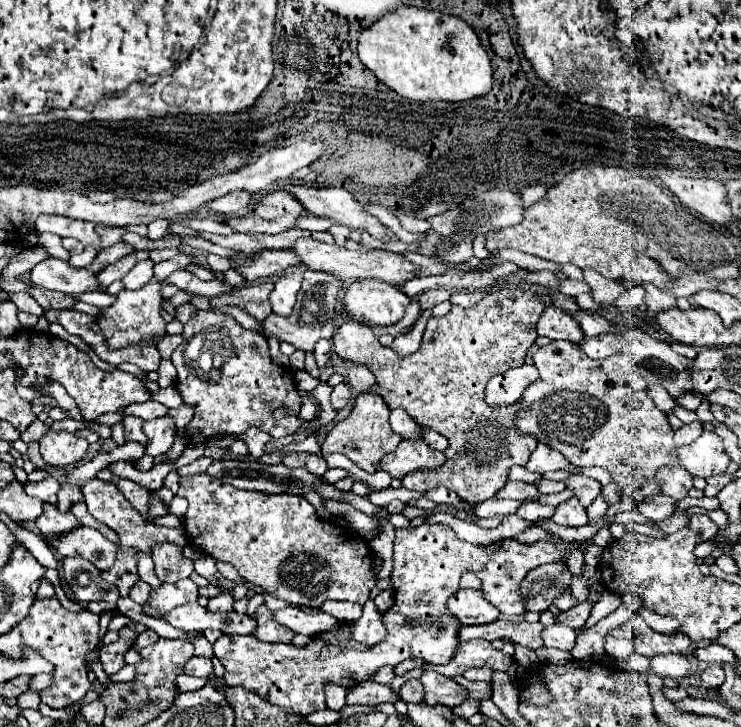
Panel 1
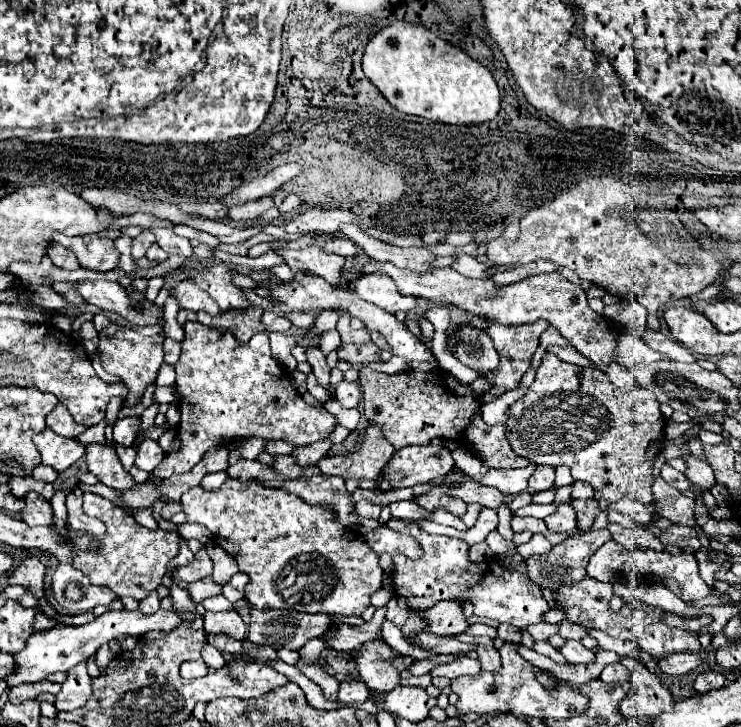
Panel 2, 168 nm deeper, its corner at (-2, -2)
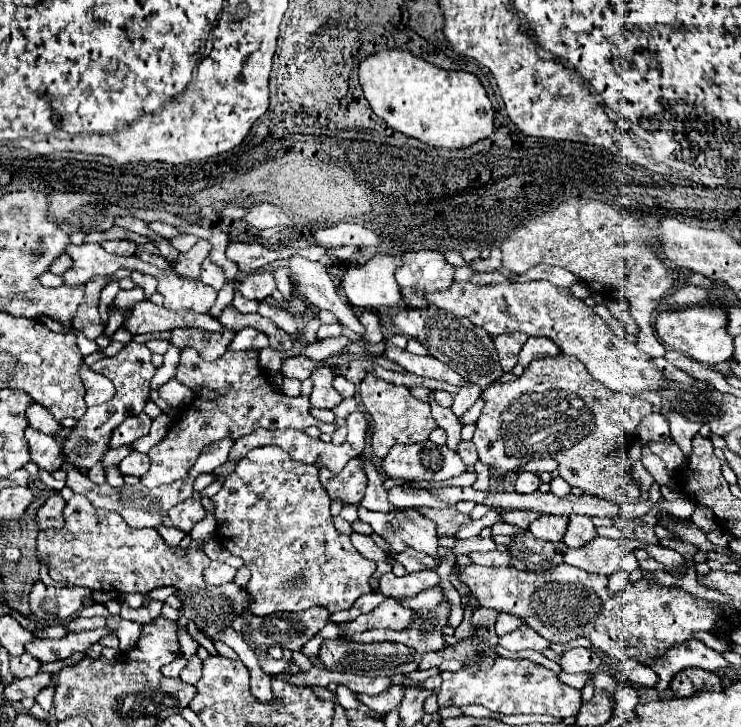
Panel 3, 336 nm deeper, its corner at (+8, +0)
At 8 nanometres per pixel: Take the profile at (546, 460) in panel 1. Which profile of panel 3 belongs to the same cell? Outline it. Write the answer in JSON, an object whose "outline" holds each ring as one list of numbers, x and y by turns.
{"outline":[[520,473,516,479,516,491,518,493,534,493,540,487,540,479,536,473]]}

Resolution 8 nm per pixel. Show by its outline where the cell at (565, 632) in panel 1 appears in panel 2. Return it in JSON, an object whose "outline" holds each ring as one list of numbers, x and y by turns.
{"outline":[[566,641,560,653,566,657,568,663,594,663,594,651,586,649,580,641]]}

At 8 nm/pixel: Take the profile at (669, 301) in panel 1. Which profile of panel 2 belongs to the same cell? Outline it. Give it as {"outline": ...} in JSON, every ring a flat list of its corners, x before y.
{"outline":[[588,177,580,181,570,191,558,195,544,207,530,211,520,221,520,237,518,241,504,241,502,237,488,243,488,257,496,265,526,265,536,259,550,259,562,267,572,269,580,279,586,279,610,295,620,299,634,299,648,311,648,329,660,331,660,311,674,303,676,299,684,299,700,293,708,285,712,285,722,267,712,251,704,251,688,229,680,223,676,211,656,211,656,209,640,209,630,205,630,185,620,183,612,177]]}

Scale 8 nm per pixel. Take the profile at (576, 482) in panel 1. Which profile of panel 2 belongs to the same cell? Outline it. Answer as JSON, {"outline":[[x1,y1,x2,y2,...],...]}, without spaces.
{"outline":[[572,499,572,507,576,509,576,517,578,517,578,529,582,533,588,533,594,519,600,513,598,501,596,499]]}

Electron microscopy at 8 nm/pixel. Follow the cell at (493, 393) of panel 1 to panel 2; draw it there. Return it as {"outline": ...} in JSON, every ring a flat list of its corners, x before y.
{"outline":[[514,389,514,391,506,391,506,393,500,395,496,401,486,403,486,405,482,407,482,421,484,421,486,425,504,423,504,417,506,417,508,407,510,407,518,397,522,397,522,395,524,395,524,391]]}

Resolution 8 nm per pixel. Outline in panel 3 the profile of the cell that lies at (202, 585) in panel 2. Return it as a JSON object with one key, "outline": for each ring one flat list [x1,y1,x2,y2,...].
{"outline":[[212,561,210,567,204,571,204,579,208,585,224,585,228,581,232,581,236,569,224,565,224,563,218,563,218,561]]}

